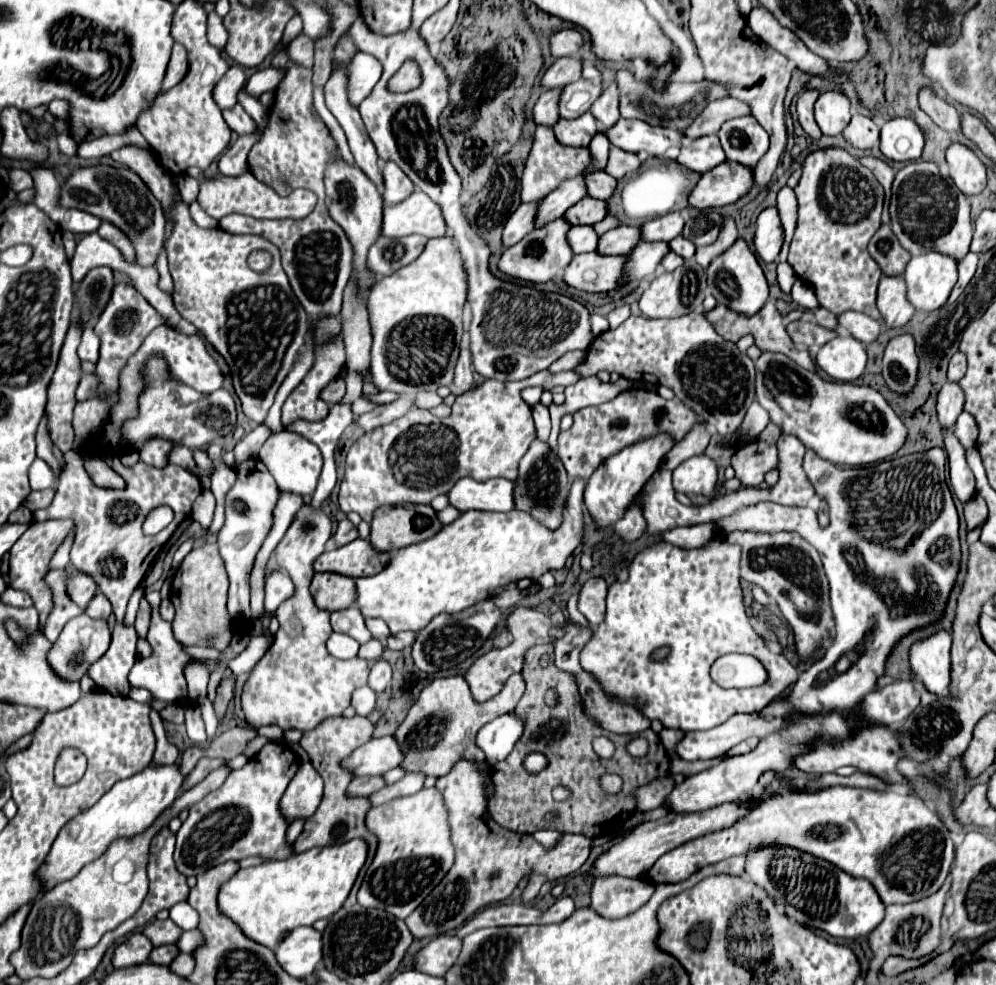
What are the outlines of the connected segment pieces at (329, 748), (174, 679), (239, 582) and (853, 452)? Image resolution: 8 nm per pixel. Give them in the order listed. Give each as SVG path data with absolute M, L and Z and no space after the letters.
M354 716L354 718L328 718L324 720L318 728L306 732L300 740L300 746L308 752L312 764L316 770L320 770L320 776L324 780L324 796L320 806L316 808L316 812L306 820L304 824L304 832L298 836L298 840L294 842L294 852L306 852L310 848L316 846L332 846L332 844L342 844L354 838L362 838L368 842L368 846L372 848L374 854L374 834L370 834L370 830L366 828L366 812L372 808L368 798L352 798L346 794L346 788L350 784L350 780L354 778L350 770L344 770L342 760L348 758L358 746L366 744L372 738L374 732L374 724L368 718L362 716Z
M154 591L146 594L145 598L152 606L152 624L150 624L148 636L146 636L150 646L152 646L152 656L150 658L138 658L138 662L130 670L128 680L130 680L132 686L146 688L156 700L164 700L168 704L188 706L190 704L190 696L188 696L188 684L186 684L186 678L184 678L184 666L188 666L188 662L196 662L196 658L186 654L184 644L180 644L176 640L176 636L172 634L172 624L160 618L161 596L156 596Z
M228 452L224 454L224 460L230 462L230 466L236 470L236 484L228 490L226 498L242 498L246 504L246 512L234 512L230 506L224 512L224 526L218 532L218 550L220 556L226 564L226 572L230 578L230 592L228 592L228 612L230 616L252 620L253 615L250 610L250 585L249 578L252 572L252 562L256 560L256 552L260 550L264 538L268 536L268 530L272 528L272 510L276 506L276 498L280 498L280 492L276 488L274 478L268 474L268 468L258 460L244 460L236 462L234 454Z
M762 352L756 360L756 400L770 414L770 422L780 426L782 434L792 434L804 442L804 446L820 458L840 464L840 466L872 466L882 462L886 456L900 450L906 440L906 426L888 406L880 392L868 386L858 386L850 382L824 380L816 372L796 366L788 356Z

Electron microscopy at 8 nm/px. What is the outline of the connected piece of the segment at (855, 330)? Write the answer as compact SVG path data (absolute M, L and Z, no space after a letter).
M856 312L836 314L836 320L842 330L850 332L850 336L854 336L864 344L870 344L880 334L880 324L874 318L868 318L864 314L856 314Z

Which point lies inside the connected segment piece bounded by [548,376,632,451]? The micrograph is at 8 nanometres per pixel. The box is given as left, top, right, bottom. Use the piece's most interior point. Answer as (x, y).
(590, 391)

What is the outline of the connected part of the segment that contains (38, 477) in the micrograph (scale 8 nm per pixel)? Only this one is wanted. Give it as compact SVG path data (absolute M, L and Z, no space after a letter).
M36 458L28 470L28 478L31 489L46 490L58 488L59 479L56 472L40 458Z

